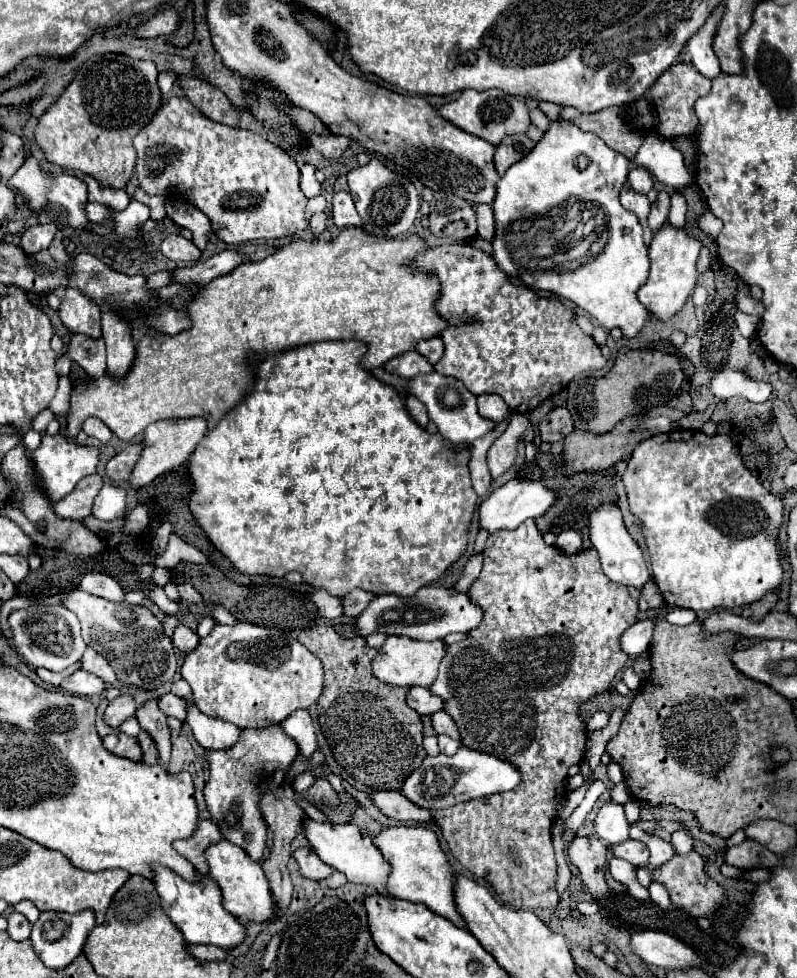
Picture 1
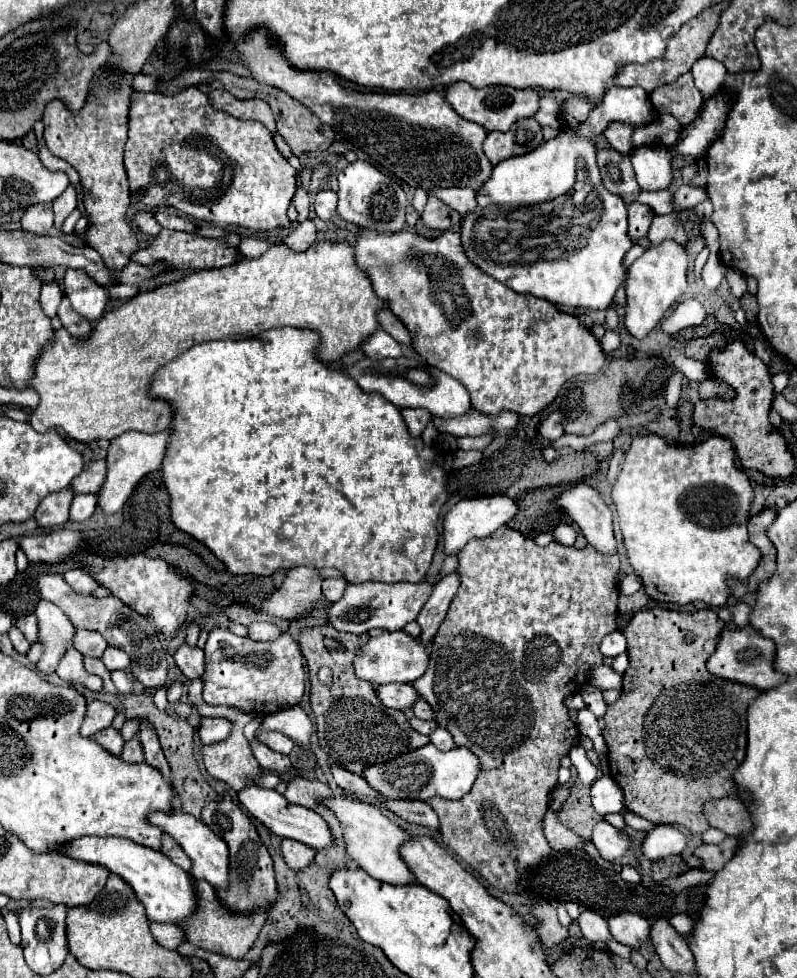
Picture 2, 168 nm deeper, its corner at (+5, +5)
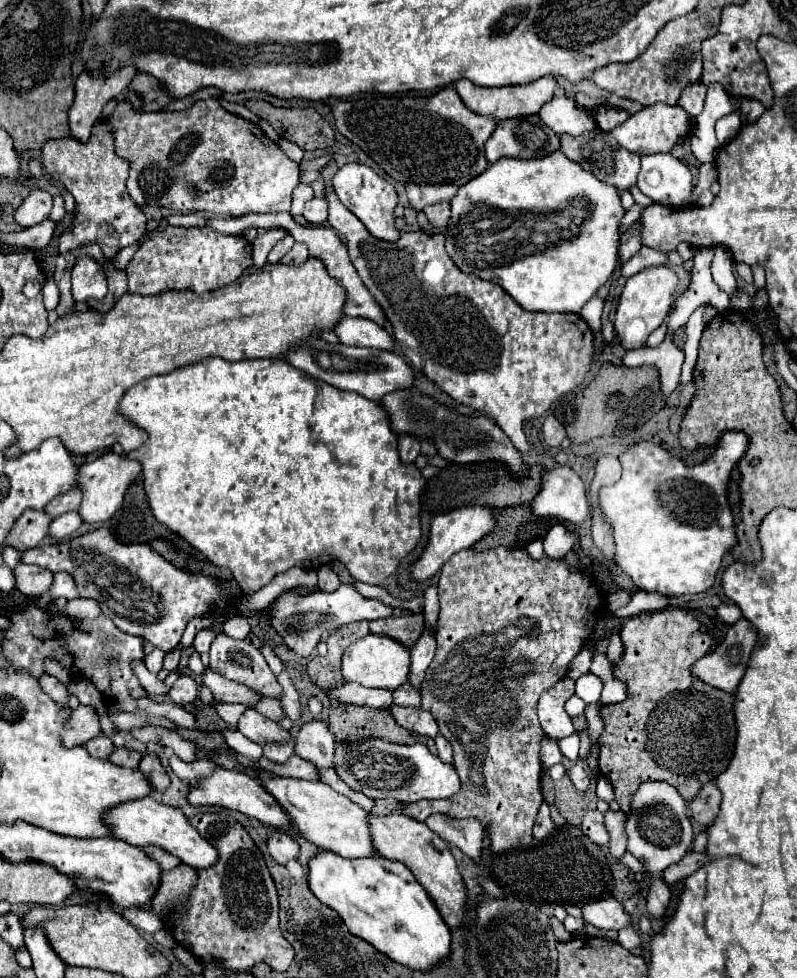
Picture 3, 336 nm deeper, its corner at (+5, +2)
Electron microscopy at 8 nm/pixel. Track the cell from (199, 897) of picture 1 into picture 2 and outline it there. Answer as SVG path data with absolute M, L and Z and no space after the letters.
M77 837L77 839L71 839L69 843L59 843L55 847L55 851L65 857L71 857L71 859L107 867L109 873L115 873L121 879L125 879L125 883L129 883L129 887L133 887L137 899L143 903L145 913L151 921L177 923L185 917L191 917L197 907L197 897L195 897L195 887L193 887L191 875L187 871L181 871L181 867L177 867L161 851L153 851L149 847L137 845L137 843L133 843L129 839L121 839L121 837L109 837L109 839Z

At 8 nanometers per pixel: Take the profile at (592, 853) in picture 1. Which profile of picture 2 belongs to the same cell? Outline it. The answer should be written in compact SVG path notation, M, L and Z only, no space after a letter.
M549 809L543 817L543 833L555 851L573 851L573 849L583 849L583 837L567 829L559 819L553 809Z

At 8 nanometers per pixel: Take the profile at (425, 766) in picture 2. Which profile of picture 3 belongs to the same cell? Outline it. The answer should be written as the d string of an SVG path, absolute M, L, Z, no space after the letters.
M377 738L365 740L361 744L337 744L335 772L349 788L359 790L369 798L395 798L401 802L417 802L421 798L447 800L461 788L455 766L431 754L427 746L397 746L391 742L381 742Z

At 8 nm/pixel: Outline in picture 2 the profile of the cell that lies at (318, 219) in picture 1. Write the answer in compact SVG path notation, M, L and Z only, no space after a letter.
M311 219L299 223L299 225L283 239L283 243L285 243L289 249L297 251L297 253L307 251L307 249L315 243L315 223L313 223Z

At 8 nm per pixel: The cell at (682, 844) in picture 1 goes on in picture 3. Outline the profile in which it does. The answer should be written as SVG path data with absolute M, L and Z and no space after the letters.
M645 782L645 786L641 786L641 790L637 790L637 794L633 796L633 810L627 816L625 832L627 850L647 868L647 874L651 874L651 888L647 894L645 908L651 918L663 918L671 892L667 884L659 880L659 874L667 866L679 862L683 854L691 850L693 842L693 828L683 798L667 782Z

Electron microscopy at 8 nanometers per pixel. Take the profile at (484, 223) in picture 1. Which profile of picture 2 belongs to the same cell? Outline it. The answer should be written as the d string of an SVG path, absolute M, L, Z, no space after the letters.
M453 187L453 189L431 189L429 195L441 199L445 205L453 207L459 213L469 213L475 211L477 201L475 201L475 193L471 189L461 189L461 187Z

